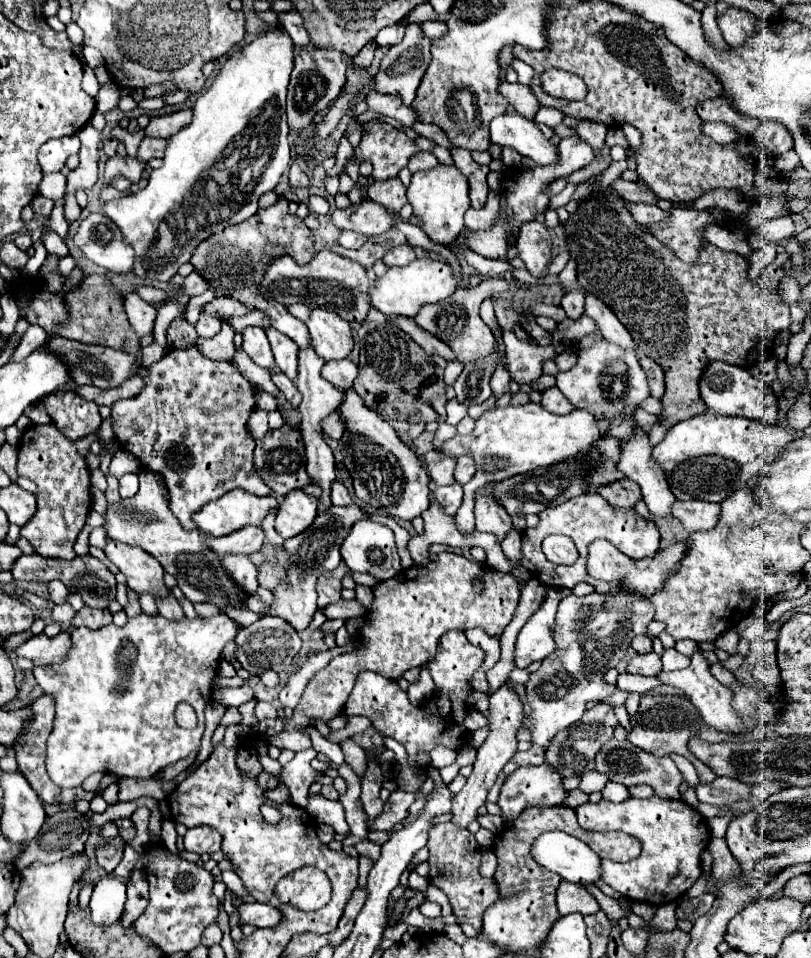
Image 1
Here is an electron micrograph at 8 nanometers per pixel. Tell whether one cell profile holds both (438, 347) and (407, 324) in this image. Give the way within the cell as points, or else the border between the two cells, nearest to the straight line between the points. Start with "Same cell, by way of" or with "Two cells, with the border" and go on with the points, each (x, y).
Same cell, by way of (423, 339)

